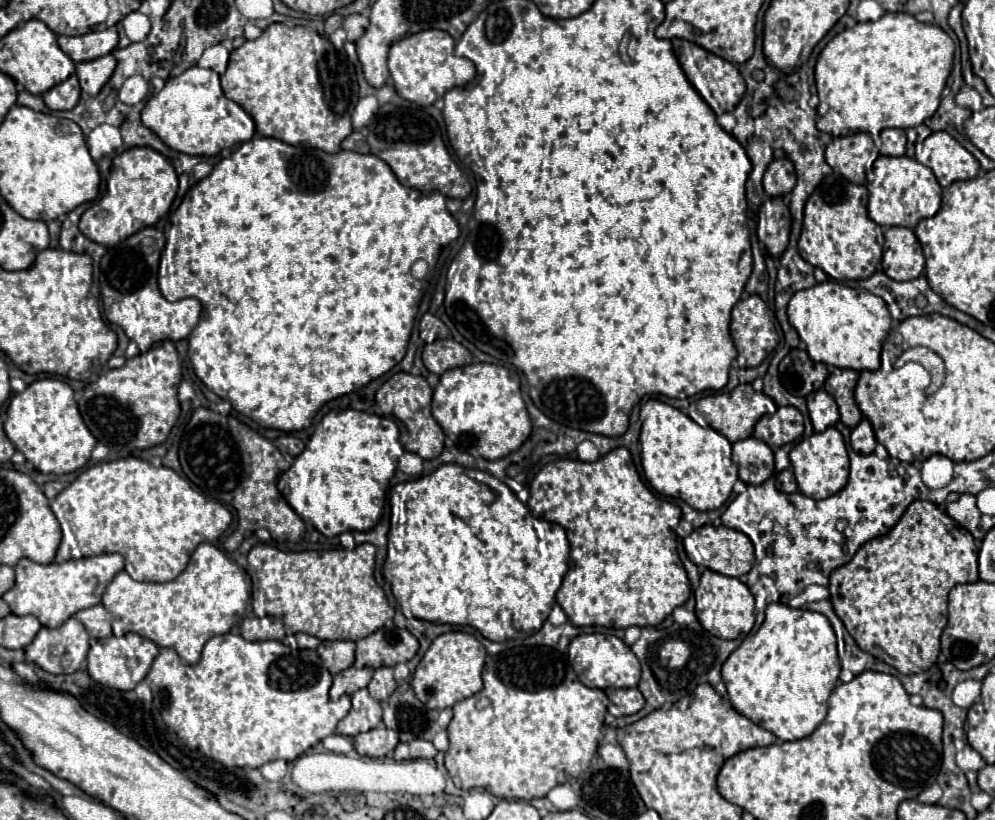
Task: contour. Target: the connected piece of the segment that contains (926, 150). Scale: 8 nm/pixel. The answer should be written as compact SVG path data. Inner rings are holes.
M933 132L923 142L915 143L915 159L933 170L943 188L957 180L975 178L979 172L977 158L947 132Z

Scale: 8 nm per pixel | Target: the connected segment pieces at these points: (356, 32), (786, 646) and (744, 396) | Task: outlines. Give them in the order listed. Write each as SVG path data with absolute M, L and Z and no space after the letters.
M351 14L345 18L343 22L343 30L347 32L347 40L355 42L357 38L361 38L361 34L367 30L369 20L363 14Z
M769 604L761 628L753 636L747 636L743 644L725 660L721 674L729 700L739 714L773 732L781 740L799 740L809 736L825 720L827 700L831 690L837 686L840 670L836 635L823 614L789 608L785 604Z
M739 384L735 390L731 392L723 392L723 394L713 394L713 396L705 396L697 402L692 402L687 410L687 415L697 424L706 428L711 427L717 430L719 434L723 434L731 444L737 440L745 440L753 434L753 426L755 422L763 416L763 414L772 414L776 412L777 405L769 396L765 396L763 392L755 392L751 384Z

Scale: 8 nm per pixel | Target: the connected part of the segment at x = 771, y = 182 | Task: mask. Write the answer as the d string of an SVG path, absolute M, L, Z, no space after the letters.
M787 158L773 160L763 176L765 194L771 198L783 198L783 196L791 194L795 180L797 180L797 176L795 176L795 166L791 164L791 160L787 160Z

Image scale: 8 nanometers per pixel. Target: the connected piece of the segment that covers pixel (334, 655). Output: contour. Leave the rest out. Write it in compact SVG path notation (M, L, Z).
M325 640L319 644L317 648L319 658L323 660L323 666L331 672L337 674L341 670L347 670L349 666L353 666L355 660L355 642L349 640Z

